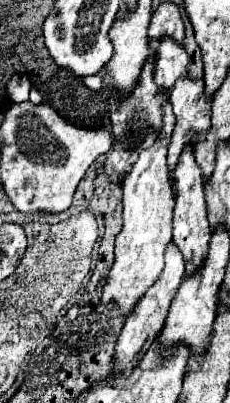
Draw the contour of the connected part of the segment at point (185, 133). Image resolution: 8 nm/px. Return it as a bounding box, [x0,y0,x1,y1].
[168,78,212,172]

